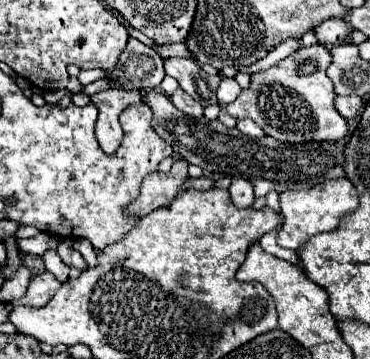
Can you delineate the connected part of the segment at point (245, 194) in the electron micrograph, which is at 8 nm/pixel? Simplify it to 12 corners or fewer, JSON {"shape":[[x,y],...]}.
{"shape":[[233,178],[229,188],[237,208],[253,204],[253,186],[245,178]]}

